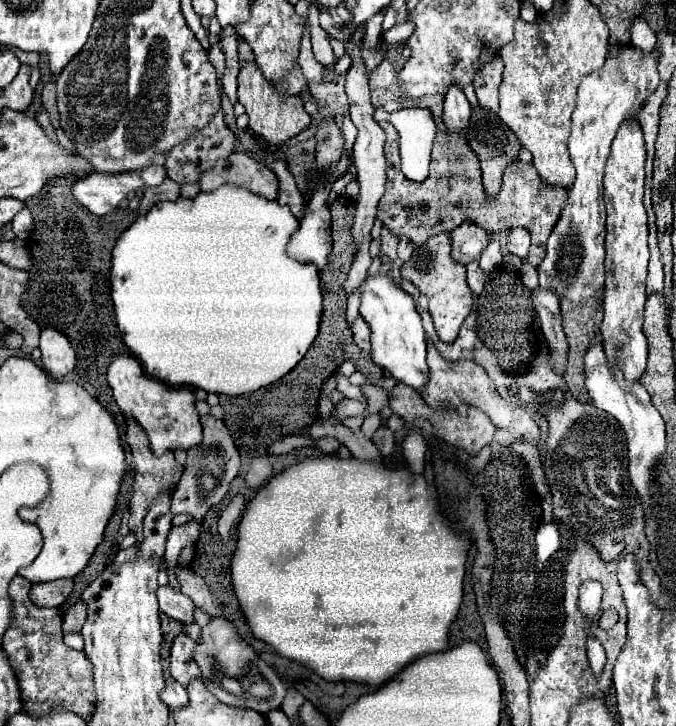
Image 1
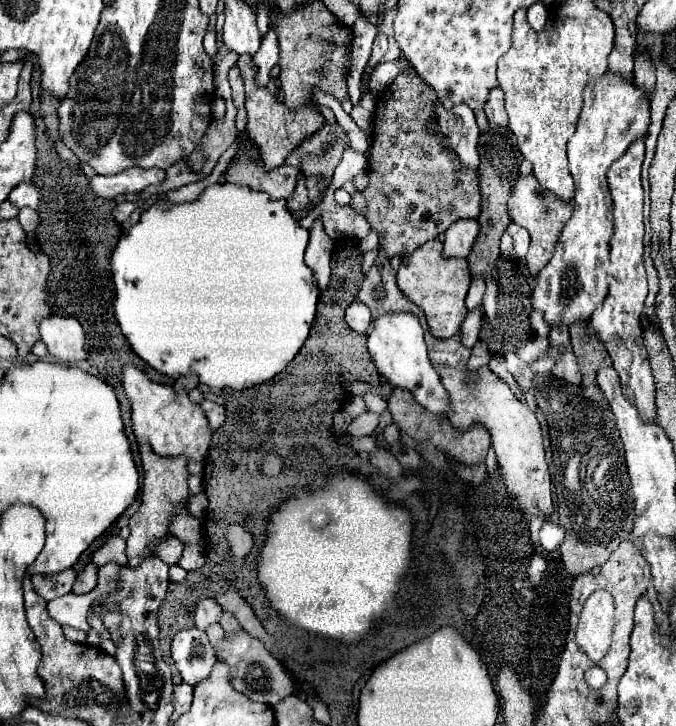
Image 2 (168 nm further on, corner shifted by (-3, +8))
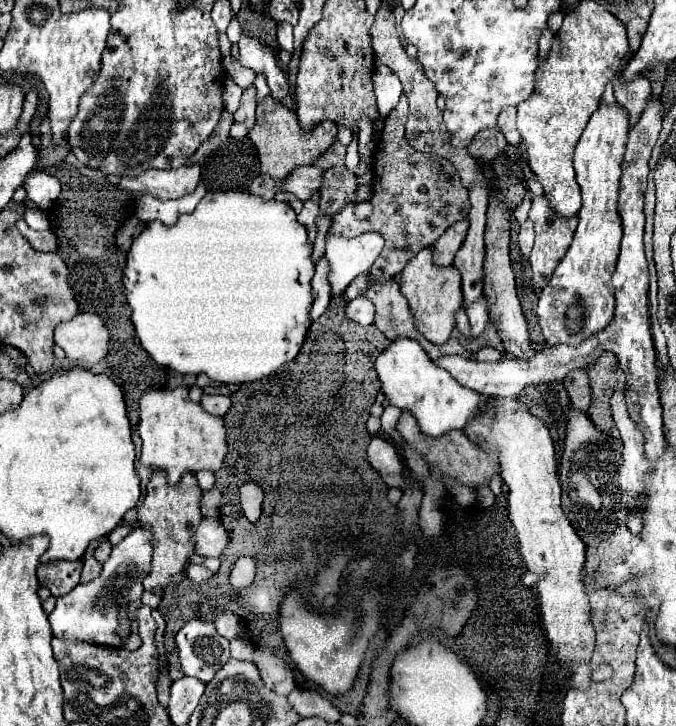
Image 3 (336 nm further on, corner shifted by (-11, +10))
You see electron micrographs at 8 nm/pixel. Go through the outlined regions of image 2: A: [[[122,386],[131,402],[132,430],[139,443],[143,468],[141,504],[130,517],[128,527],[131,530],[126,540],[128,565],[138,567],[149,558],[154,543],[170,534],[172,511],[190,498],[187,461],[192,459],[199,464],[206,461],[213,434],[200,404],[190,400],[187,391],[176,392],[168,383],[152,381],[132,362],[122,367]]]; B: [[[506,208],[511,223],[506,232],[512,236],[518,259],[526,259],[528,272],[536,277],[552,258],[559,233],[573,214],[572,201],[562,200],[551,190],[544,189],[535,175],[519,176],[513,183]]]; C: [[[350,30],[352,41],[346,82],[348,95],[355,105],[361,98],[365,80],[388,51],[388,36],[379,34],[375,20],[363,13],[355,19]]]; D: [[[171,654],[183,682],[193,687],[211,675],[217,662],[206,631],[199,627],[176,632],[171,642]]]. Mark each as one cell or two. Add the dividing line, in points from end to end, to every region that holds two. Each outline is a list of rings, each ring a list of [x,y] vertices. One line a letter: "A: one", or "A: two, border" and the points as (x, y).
A: two, border (139, 443), (145, 441), (159, 455), (183, 454), (187, 459)
B: two, border (511, 223), (514, 222), (522, 225), (528, 231), (530, 240), (525, 254), (526, 258)
C: two, border (379, 34), (373, 40), (371, 52), (364, 67), (363, 77), (365, 79)
D: one

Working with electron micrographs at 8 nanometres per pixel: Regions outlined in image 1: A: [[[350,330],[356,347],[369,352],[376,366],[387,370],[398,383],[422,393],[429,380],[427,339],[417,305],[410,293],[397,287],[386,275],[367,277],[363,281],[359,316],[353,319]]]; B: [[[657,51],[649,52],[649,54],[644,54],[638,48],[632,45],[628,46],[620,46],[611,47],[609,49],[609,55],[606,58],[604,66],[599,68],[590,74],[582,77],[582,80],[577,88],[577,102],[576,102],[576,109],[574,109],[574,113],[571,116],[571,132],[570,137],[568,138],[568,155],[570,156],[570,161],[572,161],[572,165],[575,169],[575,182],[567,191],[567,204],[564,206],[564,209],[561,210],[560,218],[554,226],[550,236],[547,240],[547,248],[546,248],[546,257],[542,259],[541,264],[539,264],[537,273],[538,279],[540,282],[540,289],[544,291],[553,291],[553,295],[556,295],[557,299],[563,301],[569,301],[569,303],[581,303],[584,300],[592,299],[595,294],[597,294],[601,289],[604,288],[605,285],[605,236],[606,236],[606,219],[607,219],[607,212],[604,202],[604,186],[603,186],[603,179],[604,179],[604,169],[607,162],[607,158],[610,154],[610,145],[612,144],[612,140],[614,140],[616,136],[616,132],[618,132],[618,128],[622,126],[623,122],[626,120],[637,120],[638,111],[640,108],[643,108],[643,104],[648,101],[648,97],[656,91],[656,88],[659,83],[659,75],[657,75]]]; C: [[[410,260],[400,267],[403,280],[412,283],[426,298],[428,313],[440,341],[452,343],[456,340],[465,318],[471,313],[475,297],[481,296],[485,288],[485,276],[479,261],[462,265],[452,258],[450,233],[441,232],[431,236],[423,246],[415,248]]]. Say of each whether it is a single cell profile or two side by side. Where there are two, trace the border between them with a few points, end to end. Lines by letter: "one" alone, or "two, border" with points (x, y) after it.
A: two, border (359, 314), (367, 324), (370, 332), (368, 336), (370, 344), (369, 353)
B: one
C: two, border (465, 265), (466, 282), (474, 297)

